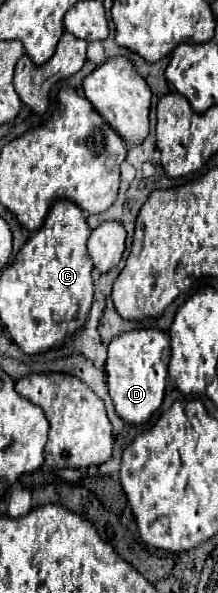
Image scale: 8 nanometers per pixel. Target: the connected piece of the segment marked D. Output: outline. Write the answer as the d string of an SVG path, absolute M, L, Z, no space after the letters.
M133 329L113 337L113 341L109 343L109 357L105 363L107 389L113 399L115 411L123 421L139 425L145 423L159 409L165 393L169 361L169 335L161 329Z

